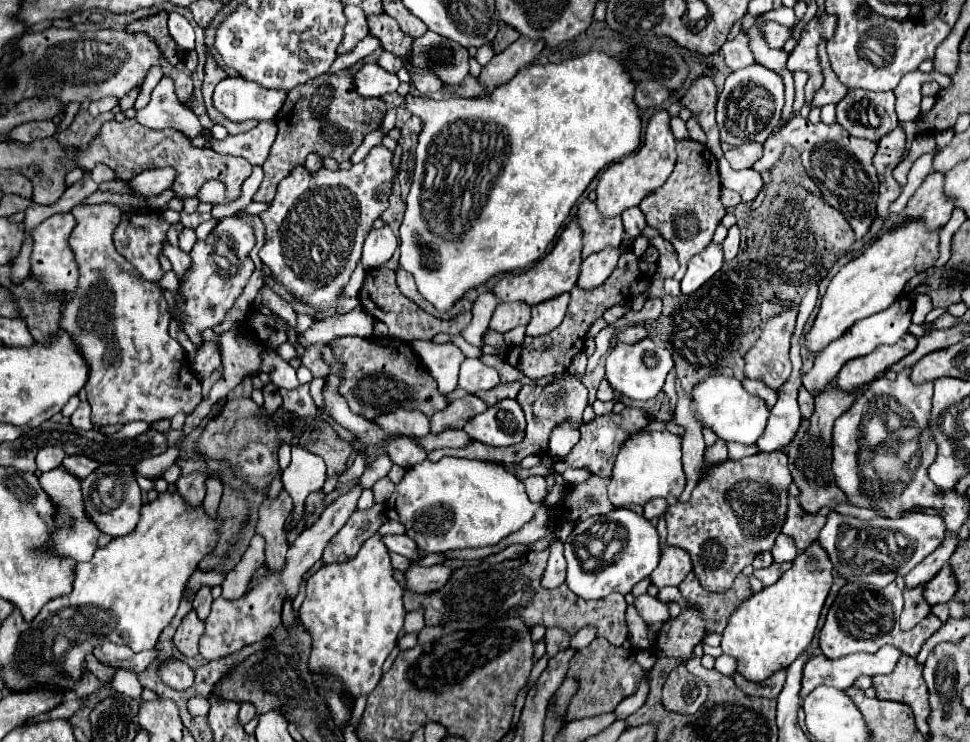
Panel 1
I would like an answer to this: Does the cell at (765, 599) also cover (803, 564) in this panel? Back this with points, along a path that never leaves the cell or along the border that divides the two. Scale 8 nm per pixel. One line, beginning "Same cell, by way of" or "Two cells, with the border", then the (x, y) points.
Same cell, by way of (795, 586)

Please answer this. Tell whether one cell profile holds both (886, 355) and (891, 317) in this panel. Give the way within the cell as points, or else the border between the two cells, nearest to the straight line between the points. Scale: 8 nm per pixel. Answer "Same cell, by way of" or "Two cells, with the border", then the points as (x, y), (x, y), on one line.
Two cells, with the border (848, 362), (854, 358), (870, 354), (878, 346), (895, 344), (906, 332), (909, 332)

